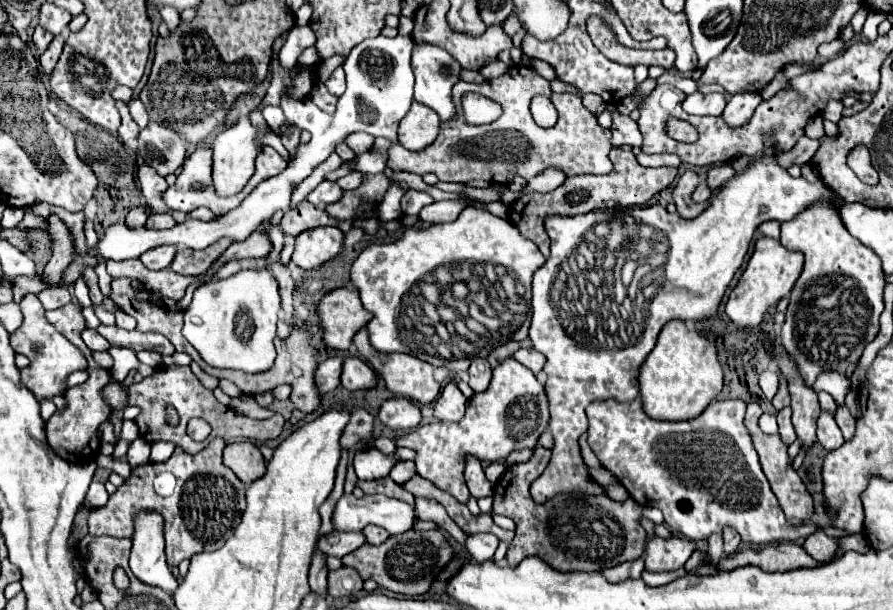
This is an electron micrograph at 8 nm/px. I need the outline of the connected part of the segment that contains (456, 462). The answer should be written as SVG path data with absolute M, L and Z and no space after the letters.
M506 358L500 366L494 368L488 390L474 394L468 400L466 416L460 422L424 424L396 440L396 444L416 450L414 462L422 478L434 482L440 490L452 494L458 502L466 502L470 498L470 492L464 482L464 454L474 455L480 461L489 463L499 461L500 458L504 460L514 450L534 448L538 436L544 432L546 426L548 398L544 394L544 386L526 366L522 366L514 358Z

